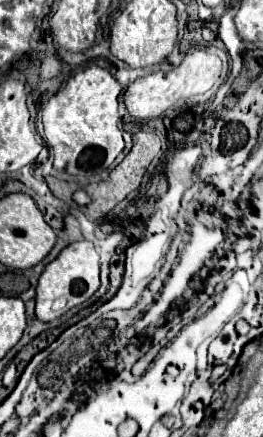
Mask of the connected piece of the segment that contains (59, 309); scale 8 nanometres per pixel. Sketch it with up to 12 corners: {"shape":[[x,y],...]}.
{"shape":[[76,241],[36,287],[36,317],[54,321],[100,287],[94,245]]}

